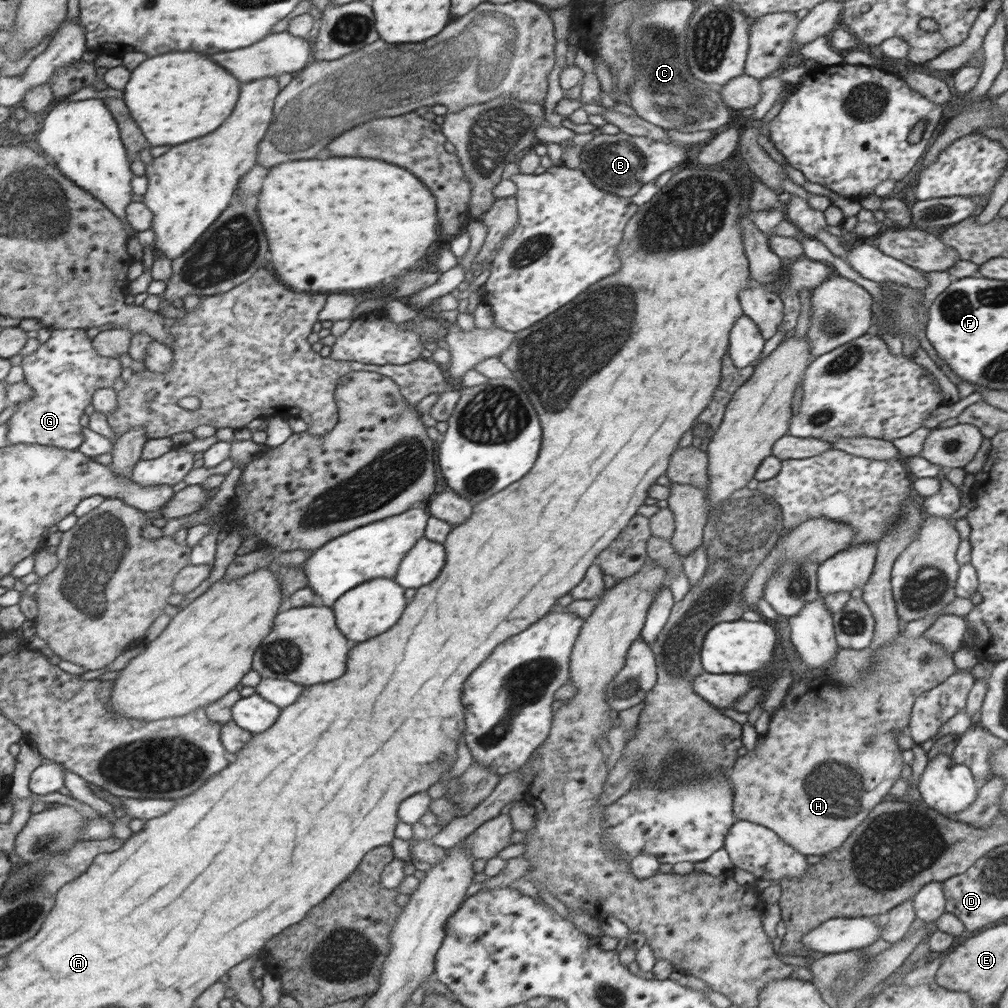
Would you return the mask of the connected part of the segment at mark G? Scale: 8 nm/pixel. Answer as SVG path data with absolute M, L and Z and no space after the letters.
M52 329L50 338L40 345L39 350L22 359L21 366L25 374L25 381L33 387L35 394L30 401L15 404L18 409L7 421L10 426L8 437L11 445L43 444L77 451L84 443L81 416L92 410L92 400L96 390L112 387L115 380L121 376L121 362L117 357L101 356L92 340L87 336L86 329Z

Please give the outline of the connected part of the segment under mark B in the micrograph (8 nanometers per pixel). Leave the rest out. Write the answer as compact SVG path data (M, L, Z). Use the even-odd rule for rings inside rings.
M621 131L613 135L600 134L583 146L578 156L581 164L577 168L585 172L585 177L593 176L593 180L597 180L597 184L601 184L605 192L630 195L637 192L636 188L645 188L645 184L654 182L662 172L675 168L685 160L686 149L680 143L660 142Z

